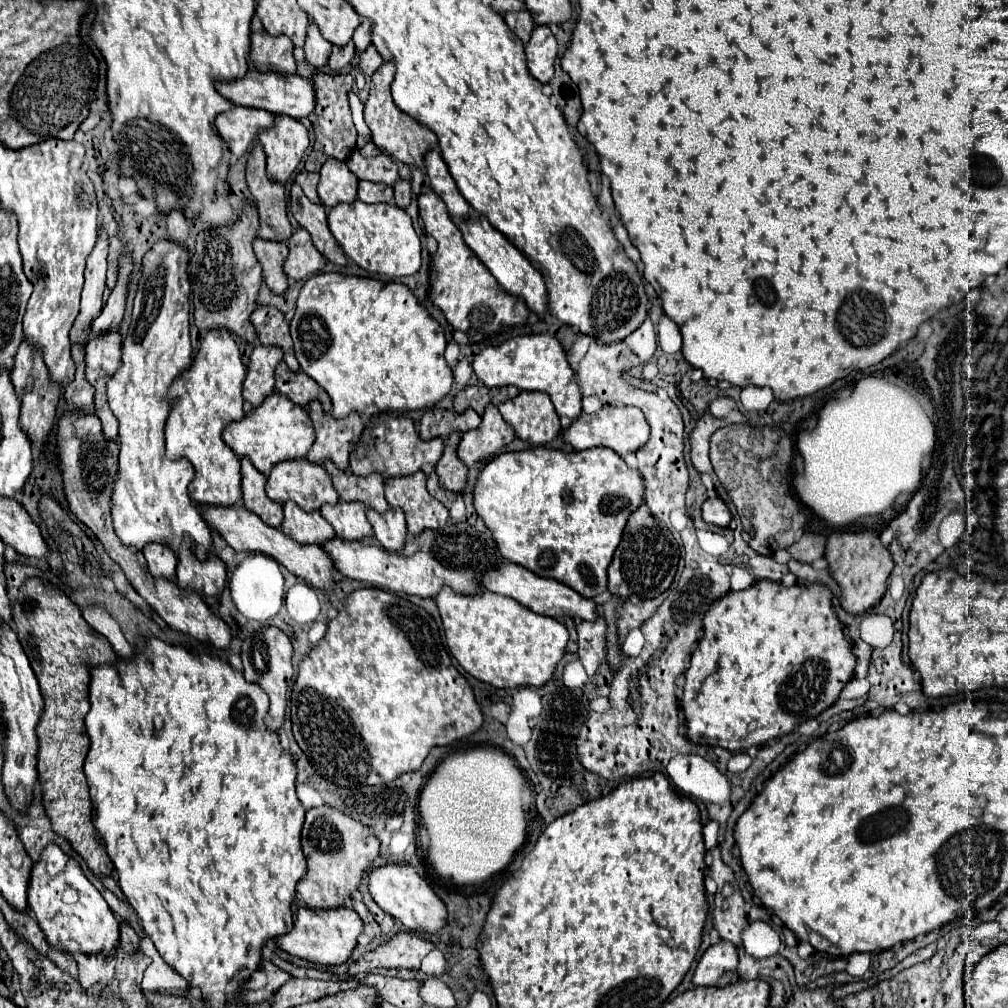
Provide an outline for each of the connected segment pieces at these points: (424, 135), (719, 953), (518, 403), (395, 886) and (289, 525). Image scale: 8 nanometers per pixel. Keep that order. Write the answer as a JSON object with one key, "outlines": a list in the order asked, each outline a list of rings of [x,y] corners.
{"outlines":[[[[383,62],[379,70],[369,78],[369,98],[365,102],[365,122],[371,128],[371,138],[377,148],[381,148],[385,154],[389,154],[395,160],[401,160],[403,164],[423,168],[423,156],[433,146],[437,146],[437,136],[427,128],[421,126],[421,122],[413,120],[405,112],[401,112],[389,92],[389,86],[393,82],[395,66],[389,62]]],[[[721,940],[715,946],[709,946],[707,952],[697,962],[697,968],[693,972],[693,984],[723,988],[731,982],[737,962],[739,958],[735,946],[731,942]]],[[[519,392],[513,400],[507,400],[503,404],[499,404],[499,412],[505,418],[507,424],[513,426],[515,434],[535,446],[541,444],[549,444],[559,432],[561,432],[561,424],[559,424],[559,416],[553,408],[551,398],[545,392]]],[[[385,864],[369,872],[369,894],[387,914],[397,918],[411,932],[419,930],[425,934],[433,934],[445,926],[445,904],[409,864]]],[[[283,502],[281,530],[301,544],[323,544],[333,538],[333,526],[321,516],[319,510],[305,512],[295,502]]]]}

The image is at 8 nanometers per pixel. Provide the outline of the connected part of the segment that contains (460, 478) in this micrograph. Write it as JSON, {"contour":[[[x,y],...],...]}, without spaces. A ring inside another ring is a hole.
{"contour":[[[461,432],[449,434],[449,438],[445,440],[443,456],[435,464],[439,484],[451,492],[461,492],[465,486],[465,478],[467,478],[467,466],[457,458],[457,452],[455,452],[459,438],[461,438]]]}

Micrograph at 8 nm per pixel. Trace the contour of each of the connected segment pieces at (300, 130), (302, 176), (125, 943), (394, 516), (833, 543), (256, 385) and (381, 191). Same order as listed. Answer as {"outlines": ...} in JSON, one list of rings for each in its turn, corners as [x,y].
{"outlines":[[[[277,116],[271,128],[259,130],[257,138],[267,154],[267,176],[285,184],[309,146],[309,130],[299,120]]],[[[299,172],[297,174],[297,184],[303,188],[303,192],[307,194],[307,198],[311,202],[319,202],[319,196],[317,196],[317,184],[319,184],[319,172]]],[[[121,920],[121,926],[119,926],[119,946],[123,950],[127,950],[127,948],[139,950],[139,938],[133,932],[133,928],[127,924],[127,920]]],[[[367,508],[367,520],[373,528],[375,538],[391,552],[397,552],[403,548],[407,538],[407,524],[401,510],[387,510],[383,514],[375,512],[373,508]]],[[[833,532],[827,540],[825,558],[829,562],[829,574],[839,584],[839,602],[845,612],[863,614],[881,600],[887,590],[887,576],[893,570],[893,560],[889,550],[881,546],[879,536],[875,532]]],[[[255,344],[249,356],[247,376],[243,380],[243,398],[251,406],[259,406],[271,392],[275,384],[275,366],[283,358],[279,346]]],[[[359,180],[357,186],[357,198],[365,204],[375,204],[375,202],[393,202],[393,188],[385,184],[375,184],[375,182],[365,182]]]]}

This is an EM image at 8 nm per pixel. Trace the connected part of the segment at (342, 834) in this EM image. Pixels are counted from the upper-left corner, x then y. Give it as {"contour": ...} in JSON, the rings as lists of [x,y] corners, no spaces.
{"contour":[[[331,806],[309,808],[305,814],[301,848],[307,858],[307,874],[297,882],[297,892],[309,908],[337,908],[351,902],[361,874],[379,854],[379,840],[367,826]]]}

